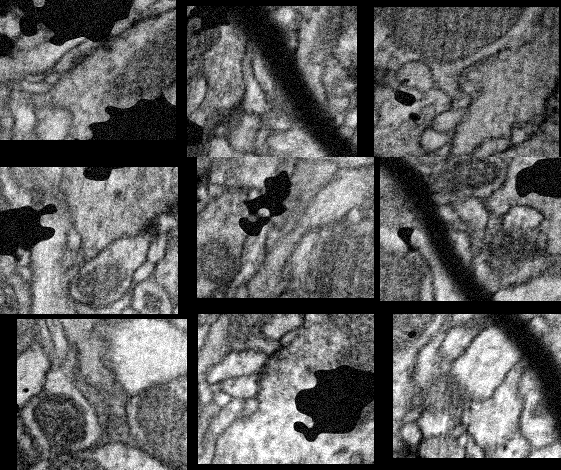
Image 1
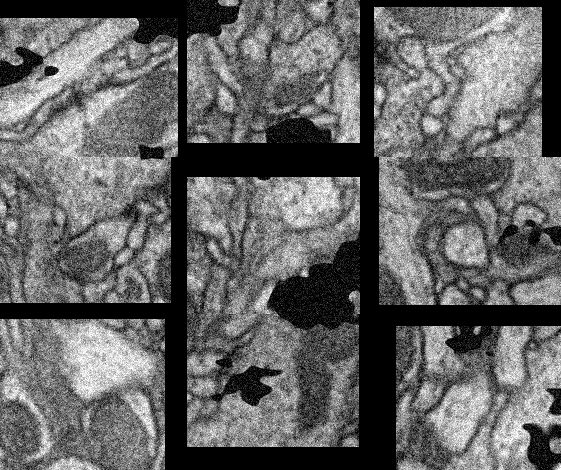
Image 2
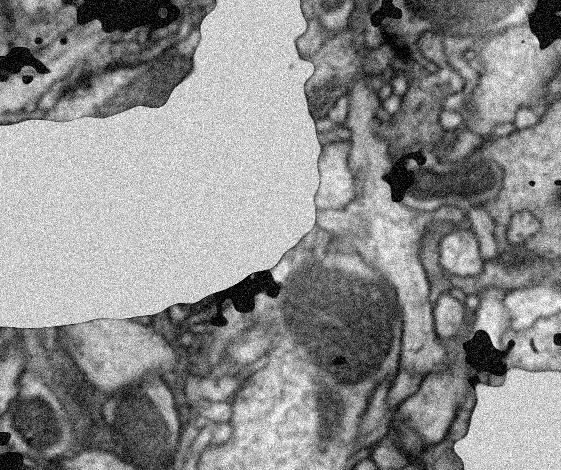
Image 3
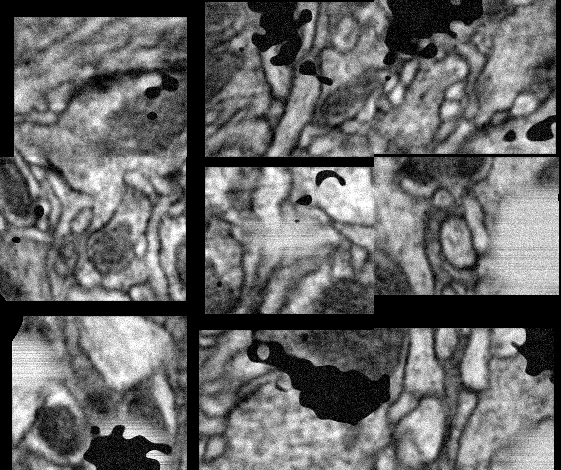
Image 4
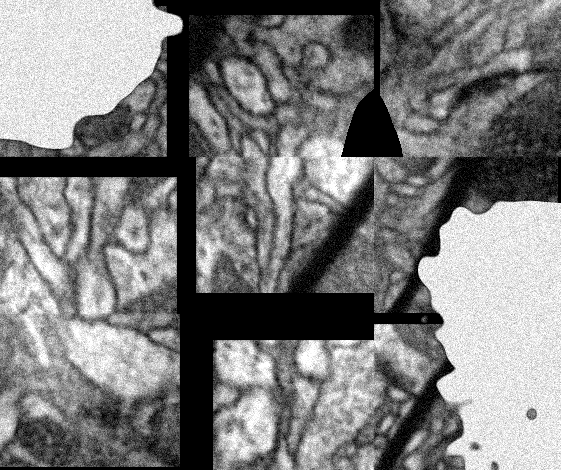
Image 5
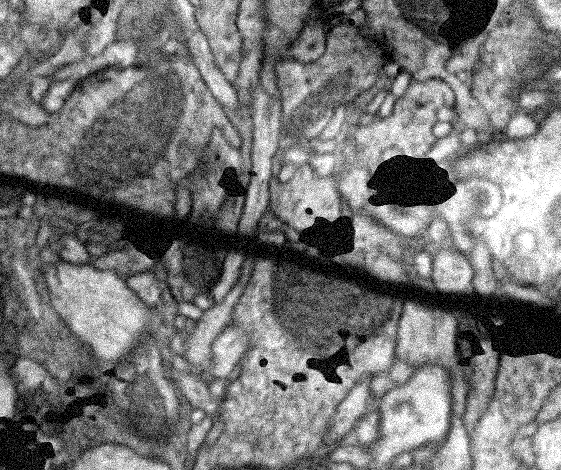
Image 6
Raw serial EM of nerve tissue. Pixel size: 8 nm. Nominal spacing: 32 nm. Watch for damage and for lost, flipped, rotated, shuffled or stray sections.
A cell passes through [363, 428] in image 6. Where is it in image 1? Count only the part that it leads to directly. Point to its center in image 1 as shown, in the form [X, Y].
[434, 424]

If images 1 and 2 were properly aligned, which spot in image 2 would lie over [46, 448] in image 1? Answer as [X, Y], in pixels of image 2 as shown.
[2, 459]

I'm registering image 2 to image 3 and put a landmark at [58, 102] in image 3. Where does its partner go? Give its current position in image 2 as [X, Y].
[49, 119]

